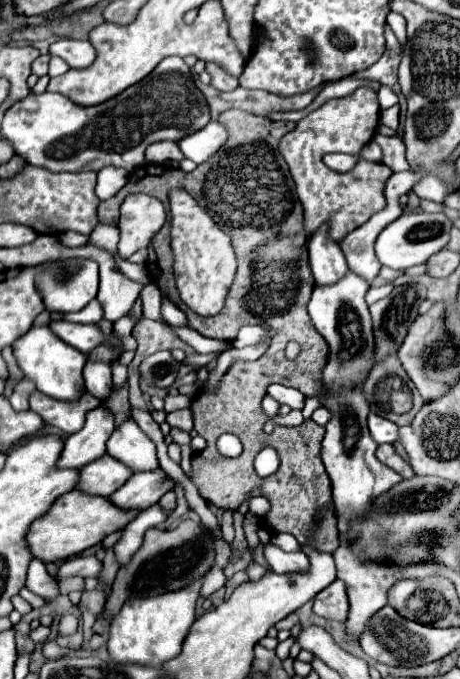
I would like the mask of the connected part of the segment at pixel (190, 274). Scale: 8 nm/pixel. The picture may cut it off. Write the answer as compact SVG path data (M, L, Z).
M182 189L170 191L170 213L172 213L174 275L180 297L198 315L216 315L224 307L224 299L230 291L236 273L236 255L230 237Z

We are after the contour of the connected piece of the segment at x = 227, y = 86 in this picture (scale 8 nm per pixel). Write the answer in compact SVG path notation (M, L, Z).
M210 61L210 63L206 63L206 71L208 71L210 77L212 77L210 85L216 87L218 91L232 91L232 89L238 87L238 77L232 77L222 65Z

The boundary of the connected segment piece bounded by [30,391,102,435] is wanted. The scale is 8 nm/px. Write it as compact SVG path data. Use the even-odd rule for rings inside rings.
M34 391L30 395L30 409L42 417L46 425L52 425L64 433L74 433L80 431L84 425L84 417L88 411L96 409L102 401L88 391L84 391L78 399L74 401L58 401L50 399L48 395Z

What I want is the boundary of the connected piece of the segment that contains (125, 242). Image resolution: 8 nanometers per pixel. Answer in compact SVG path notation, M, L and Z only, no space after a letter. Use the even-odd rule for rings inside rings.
M144 193L126 197L120 207L120 240L118 253L123 259L129 258L138 249L148 247L150 237L154 237L166 223L164 205Z

